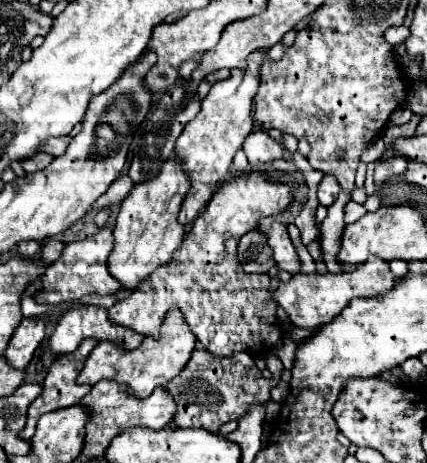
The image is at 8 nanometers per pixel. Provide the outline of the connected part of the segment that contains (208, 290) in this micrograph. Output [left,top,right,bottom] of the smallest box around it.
[108,173,292,357]

